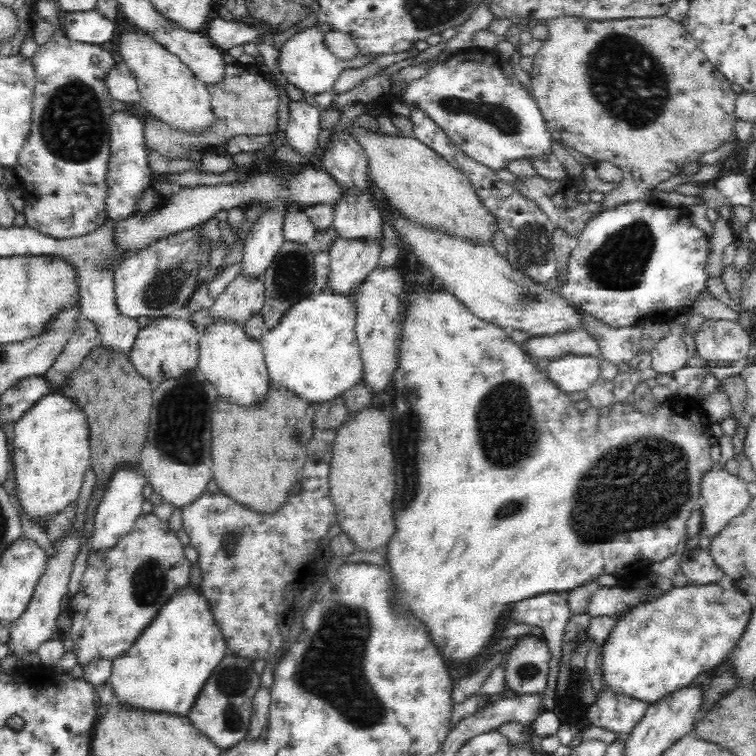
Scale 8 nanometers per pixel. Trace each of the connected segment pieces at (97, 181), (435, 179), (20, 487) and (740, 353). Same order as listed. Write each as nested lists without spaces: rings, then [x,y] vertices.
[[[60,28],[55,29],[55,31],[52,33],[52,36],[49,36],[47,41],[44,41],[42,44],[38,45],[38,48],[32,53],[31,63],[33,64],[33,69],[35,70],[36,76],[32,112],[32,128],[30,136],[28,136],[24,146],[19,152],[18,162],[16,162],[14,170],[16,170],[16,173],[21,180],[20,184],[23,192],[29,192],[32,196],[34,196],[34,198],[32,198],[30,202],[26,202],[27,205],[22,212],[26,217],[26,226],[33,228],[46,236],[50,236],[56,240],[80,238],[100,230],[100,228],[102,228],[102,226],[104,226],[108,220],[104,204],[104,175],[107,169],[105,164],[107,163],[108,157],[111,153],[111,150],[109,149],[109,120],[115,112],[112,111],[112,108],[110,108],[110,106],[112,106],[113,98],[109,95],[109,90],[105,81],[107,80],[108,74],[114,70],[117,64],[116,58],[114,58],[114,56],[112,56],[112,52],[108,52],[104,46],[97,44],[84,44],[68,40],[63,29]]]
[[[358,121],[352,122],[350,126],[344,127],[341,134],[349,136],[357,142],[357,146],[363,152],[368,178],[376,183],[386,197],[390,197],[390,201],[394,205],[400,207],[400,211],[408,213],[412,219],[424,221],[428,225],[434,227],[446,227],[456,235],[468,235],[472,239],[490,239],[492,232],[496,228],[495,220],[486,214],[486,211],[480,206],[476,198],[474,189],[469,180],[460,171],[456,170],[436,149],[430,148],[427,144],[422,143],[418,137],[406,137],[398,134],[386,134],[379,132],[378,128],[366,128]]]
[[[54,391],[38,401],[39,404],[14,425],[12,498],[18,500],[19,512],[32,522],[32,526],[46,531],[46,524],[77,500],[82,478],[90,468],[91,452],[86,419],[71,399]]]
[[[707,319],[692,330],[697,354],[708,362],[733,362],[745,358],[751,347],[748,332],[736,320]]]

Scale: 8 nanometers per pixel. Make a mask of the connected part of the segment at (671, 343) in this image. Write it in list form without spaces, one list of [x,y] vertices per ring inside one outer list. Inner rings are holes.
[[[668,334],[660,340],[651,353],[651,368],[657,374],[674,374],[677,370],[686,366],[688,360],[687,347],[682,342],[679,334]]]

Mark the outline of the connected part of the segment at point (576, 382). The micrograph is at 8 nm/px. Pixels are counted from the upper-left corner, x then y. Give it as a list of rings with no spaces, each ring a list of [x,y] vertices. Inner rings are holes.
[[[564,355],[550,360],[545,373],[558,390],[571,395],[572,392],[584,392],[592,386],[594,380],[600,374],[599,363],[599,359],[588,355]]]

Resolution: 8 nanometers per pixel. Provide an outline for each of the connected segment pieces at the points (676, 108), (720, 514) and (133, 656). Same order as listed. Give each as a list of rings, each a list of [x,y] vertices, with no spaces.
[[[666,15],[646,17],[645,19],[602,20],[600,22],[587,22],[587,20],[574,20],[573,18],[560,18],[548,24],[548,36],[542,48],[535,54],[532,66],[531,87],[544,119],[550,128],[556,132],[566,144],[588,156],[592,163],[608,161],[622,169],[622,180],[605,195],[604,209],[629,202],[645,201],[646,193],[656,184],[668,182],[670,178],[682,174],[690,162],[698,161],[705,152],[716,148],[726,141],[733,141],[735,134],[735,98],[732,90],[732,81],[712,64],[708,57],[700,50],[700,45],[691,34],[686,32],[684,25],[676,22]]]
[[[718,468],[704,476],[701,494],[706,496],[706,502],[699,505],[702,534],[714,539],[732,520],[744,513],[753,499],[746,486],[740,477]]]
[[[192,586],[184,588],[183,592],[176,594],[160,610],[160,614],[136,640],[136,644],[113,663],[108,684],[113,692],[113,702],[117,706],[123,706],[123,710],[132,712],[188,717],[212,671],[227,654],[226,640],[213,618],[209,603],[199,591],[192,589]]]

